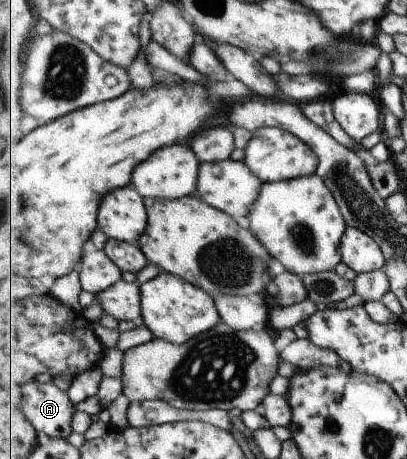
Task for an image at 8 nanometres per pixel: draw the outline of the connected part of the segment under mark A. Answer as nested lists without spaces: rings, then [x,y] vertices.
[[[38,380],[26,382],[22,385],[23,394],[23,411],[28,420],[35,426],[37,432],[42,435],[43,439],[64,439],[72,434],[72,418],[76,408],[72,404],[72,399],[67,392],[60,390],[56,384],[49,382],[40,384]]]

